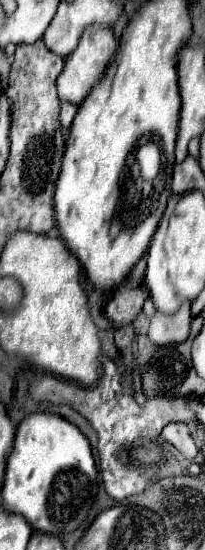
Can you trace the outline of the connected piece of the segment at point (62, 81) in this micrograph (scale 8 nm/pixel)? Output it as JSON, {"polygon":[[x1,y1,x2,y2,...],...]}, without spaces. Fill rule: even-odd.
{"polygon":[[89,27,77,49,67,55,65,59,65,67,61,71,61,75,57,77,57,93,59,93,59,99,61,101,67,101,67,103,73,103,73,105,81,105,85,101,85,97,89,95,89,91,103,79,111,59,115,57,115,51,117,51,117,37,111,29,103,29,103,27]]}

